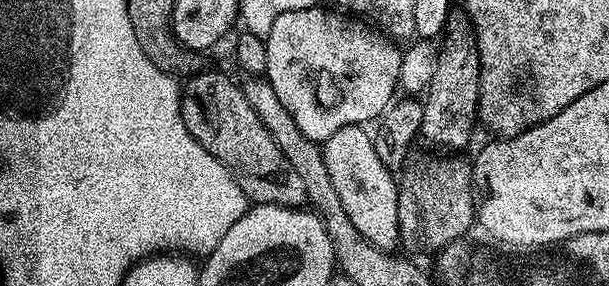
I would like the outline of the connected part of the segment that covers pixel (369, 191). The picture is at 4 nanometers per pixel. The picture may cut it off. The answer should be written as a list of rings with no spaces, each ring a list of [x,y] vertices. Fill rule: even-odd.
[[[359,125],[357,127],[345,127],[336,133],[332,133],[332,137],[328,137],[326,142],[321,144],[324,165],[328,165],[328,177],[332,177],[332,185],[336,189],[336,193],[340,197],[340,201],[352,221],[352,225],[356,225],[360,229],[363,237],[372,246],[394,249],[390,247],[399,246],[400,243],[398,234],[399,184],[396,182],[395,172],[389,171],[384,165],[384,161],[380,161],[378,156],[380,147],[376,142],[375,136],[373,139],[366,130],[365,126]]]

